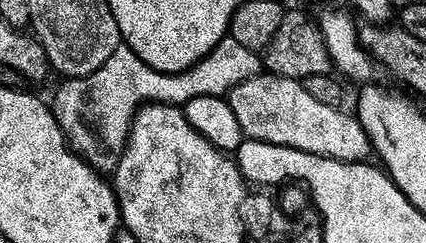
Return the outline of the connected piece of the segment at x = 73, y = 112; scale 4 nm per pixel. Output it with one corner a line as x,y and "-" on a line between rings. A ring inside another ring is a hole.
230,36
224,37
211,55
186,73
155,71
147,67
135,51
122,47
103,63
103,67
99,67
99,71
95,71
95,75
62,80
51,100
51,108
70,149
98,173
113,175
125,154
129,126
142,105
156,103
184,107
191,103
191,99
225,97
241,83
262,73
263,61
259,54
235,43

